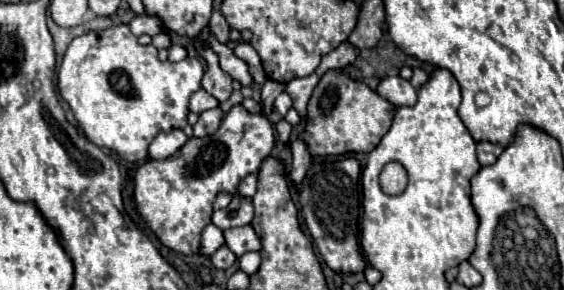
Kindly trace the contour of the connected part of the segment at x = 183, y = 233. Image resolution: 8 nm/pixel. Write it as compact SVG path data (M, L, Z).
M236 105L230 109L230 113L222 119L222 125L216 133L208 137L192 137L188 143L176 151L176 155L156 161L148 159L144 165L136 169L134 175L134 201L136 209L142 215L142 219L148 223L148 227L156 233L156 237L170 249L192 255L198 253L200 247L200 233L210 223L212 217L212 203L218 193L236 193L240 181L248 175L260 169L262 161L270 155L274 147L274 129L272 123L264 115L252 115L242 105Z

